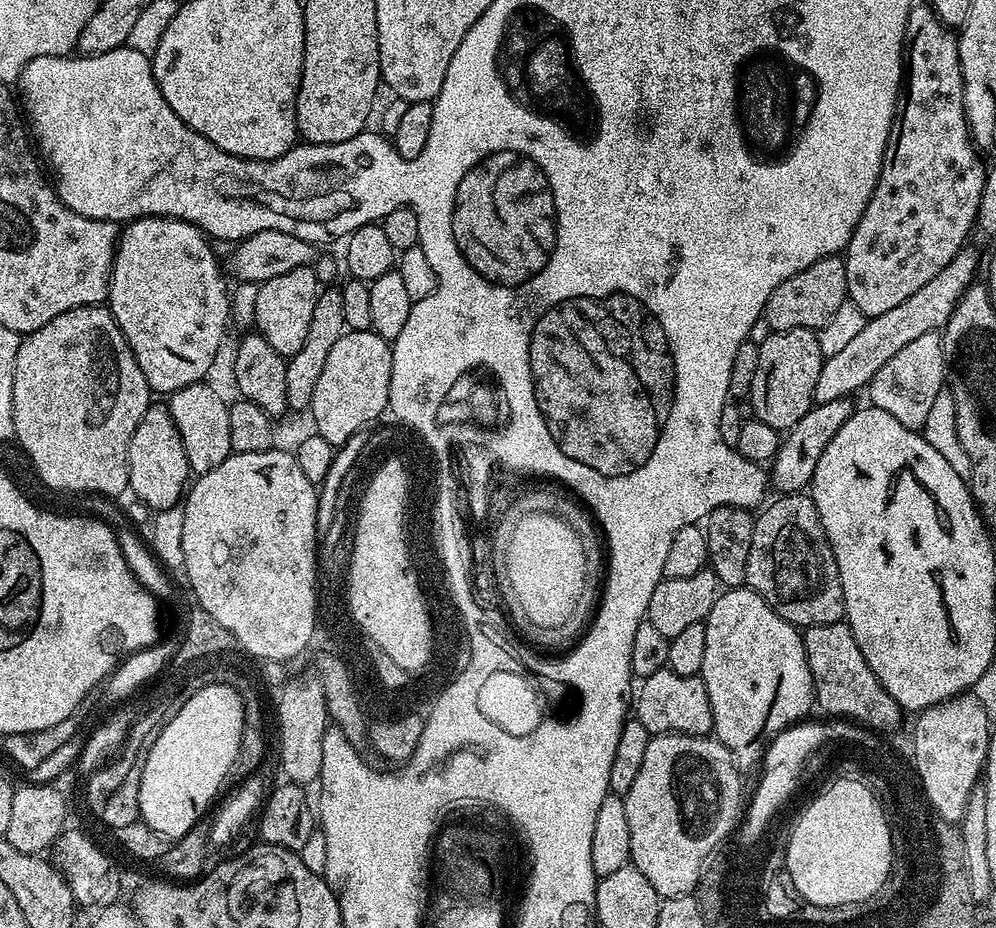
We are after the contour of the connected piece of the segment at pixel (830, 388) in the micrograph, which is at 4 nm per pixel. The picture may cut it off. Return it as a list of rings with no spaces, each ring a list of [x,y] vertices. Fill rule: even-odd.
[[[971,246],[961,248],[918,294],[910,294],[902,306],[894,306],[894,310],[886,310],[886,314],[878,314],[865,319],[862,330],[858,330],[855,336],[839,354],[827,357],[818,374],[818,384],[814,386],[813,401],[817,404],[822,402],[834,402],[851,397],[851,392],[867,389],[871,384],[874,374],[902,350],[902,346],[914,342],[914,338],[919,338],[921,334],[940,332],[944,325],[948,323],[950,314],[954,314],[954,308],[966,294],[968,288],[972,287],[977,279],[976,267],[980,260],[976,257],[976,252]],[[976,276],[976,277],[975,277]]]

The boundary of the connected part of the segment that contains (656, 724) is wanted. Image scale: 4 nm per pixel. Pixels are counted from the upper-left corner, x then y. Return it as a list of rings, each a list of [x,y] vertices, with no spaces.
[[[668,667],[658,670],[658,674],[650,674],[650,678],[640,680],[638,686],[640,689],[635,689],[634,700],[636,696],[636,712],[634,712],[634,718],[638,722],[642,722],[642,726],[646,726],[646,730],[652,733],[653,736],[667,736],[669,734],[675,734],[677,736],[706,736],[713,731],[712,723],[714,722],[714,714],[712,713],[712,707],[710,706],[710,694],[706,694],[706,686],[704,681],[699,676],[683,676],[682,674],[674,674],[674,670],[670,670]]]

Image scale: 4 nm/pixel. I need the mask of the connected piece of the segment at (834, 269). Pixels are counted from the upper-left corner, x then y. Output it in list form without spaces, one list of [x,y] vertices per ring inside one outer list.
[[[839,255],[827,256],[814,266],[806,266],[794,278],[786,278],[770,294],[770,298],[764,307],[763,323],[774,332],[782,330],[794,330],[795,328],[810,328],[819,330],[834,318],[834,310],[842,306],[848,300],[848,287],[846,286],[846,266]]]

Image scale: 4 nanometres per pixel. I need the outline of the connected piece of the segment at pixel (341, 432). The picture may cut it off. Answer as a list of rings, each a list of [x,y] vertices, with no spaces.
[[[345,331],[343,336],[334,342],[330,355],[326,358],[326,366],[322,366],[322,374],[314,386],[314,394],[310,405],[312,420],[316,423],[315,435],[326,438],[334,446],[341,446],[358,431],[367,429],[371,420],[379,418],[388,408],[390,394],[390,370],[392,369],[392,345],[382,339],[374,331],[354,332]]]

